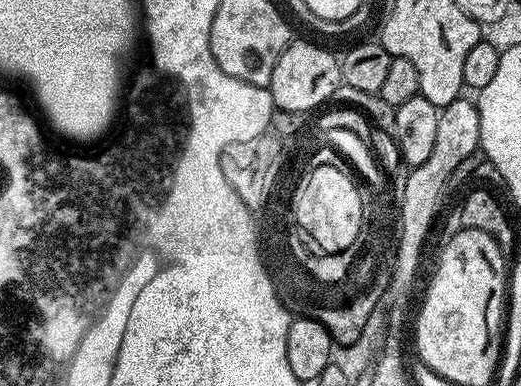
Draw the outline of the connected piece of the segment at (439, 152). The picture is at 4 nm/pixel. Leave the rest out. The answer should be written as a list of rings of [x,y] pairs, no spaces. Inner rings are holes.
[[[460,97],[440,110],[437,121],[437,142],[433,145],[426,161],[421,161],[421,165],[406,172],[407,181],[401,187],[407,193],[407,235],[424,235],[423,231],[429,236],[432,234],[432,222],[439,211],[439,198],[445,195],[445,188],[453,169],[457,169],[461,161],[472,158],[476,154],[474,151],[480,150],[480,133],[479,108],[472,100],[470,103],[466,97]]]

